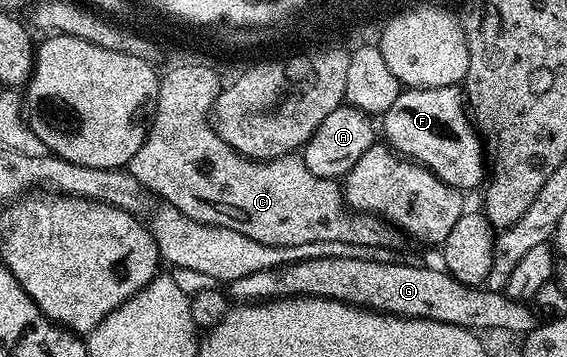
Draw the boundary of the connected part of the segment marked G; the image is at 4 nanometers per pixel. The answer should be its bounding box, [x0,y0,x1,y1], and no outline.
[230,259,538,335]

